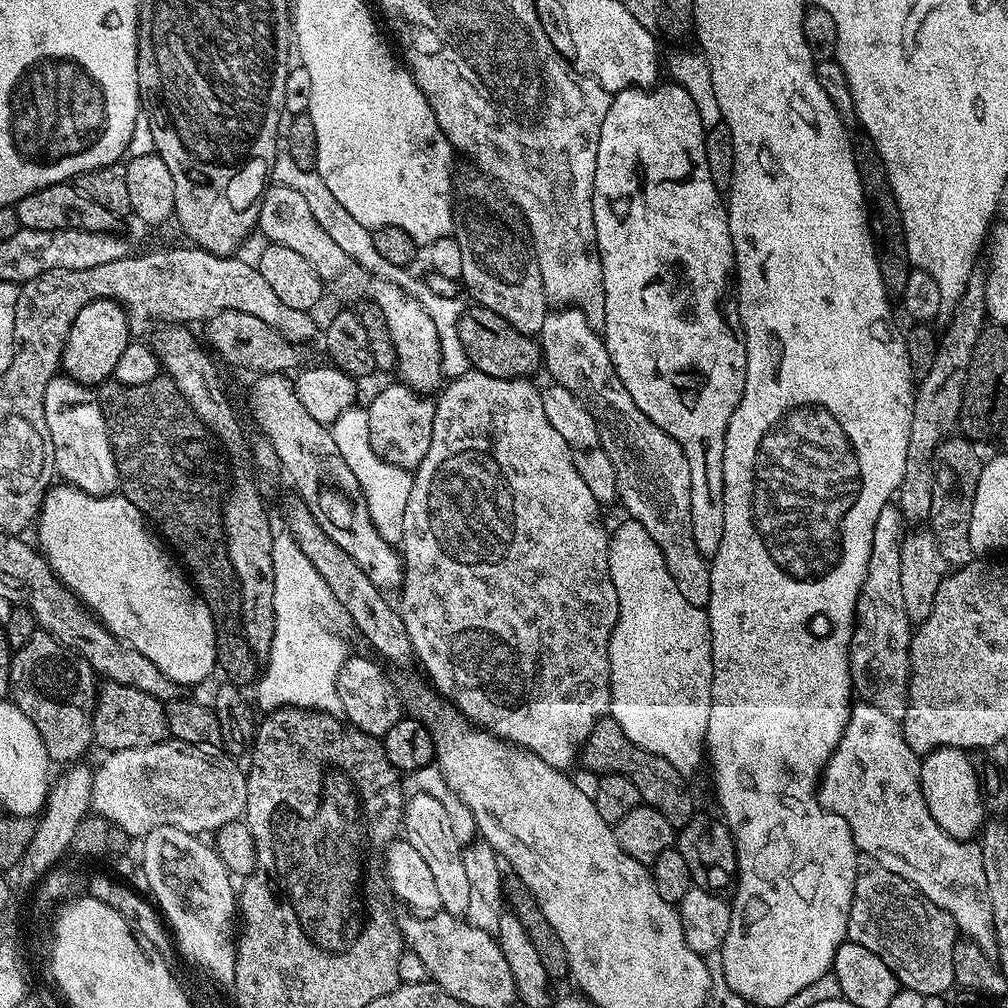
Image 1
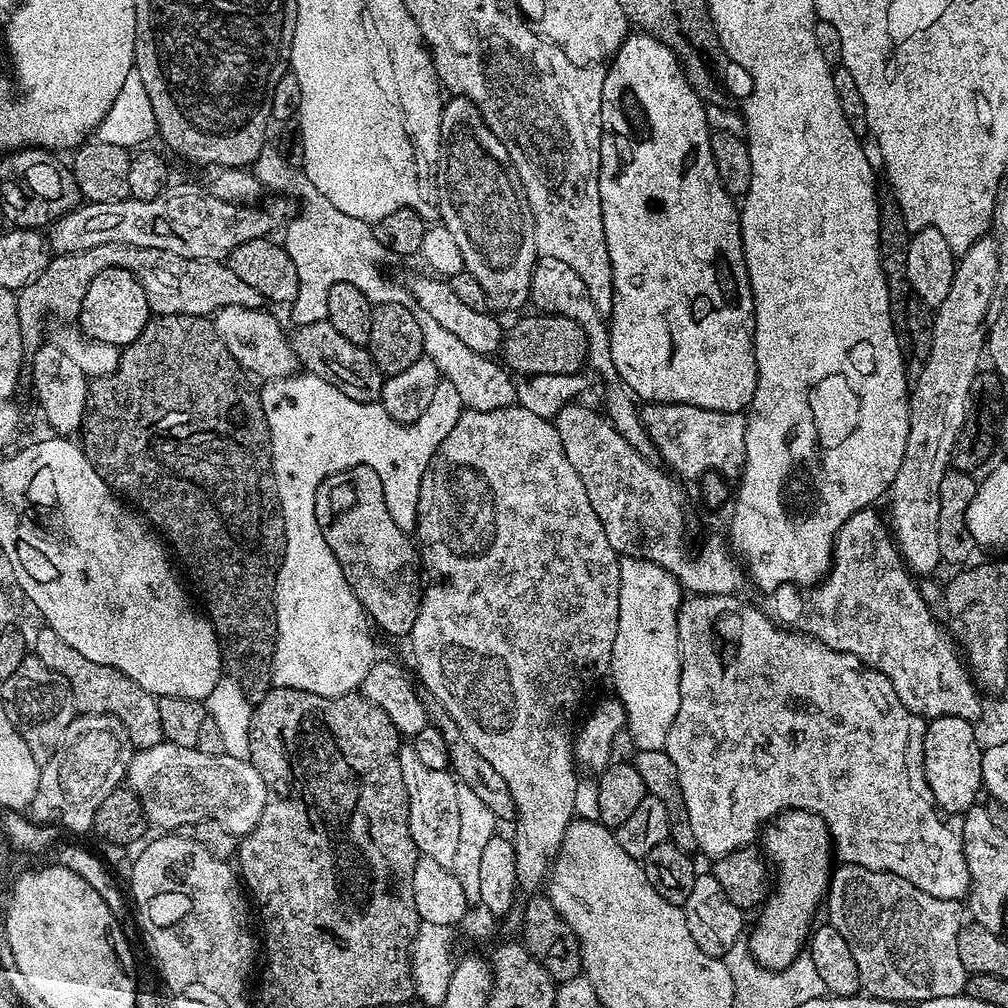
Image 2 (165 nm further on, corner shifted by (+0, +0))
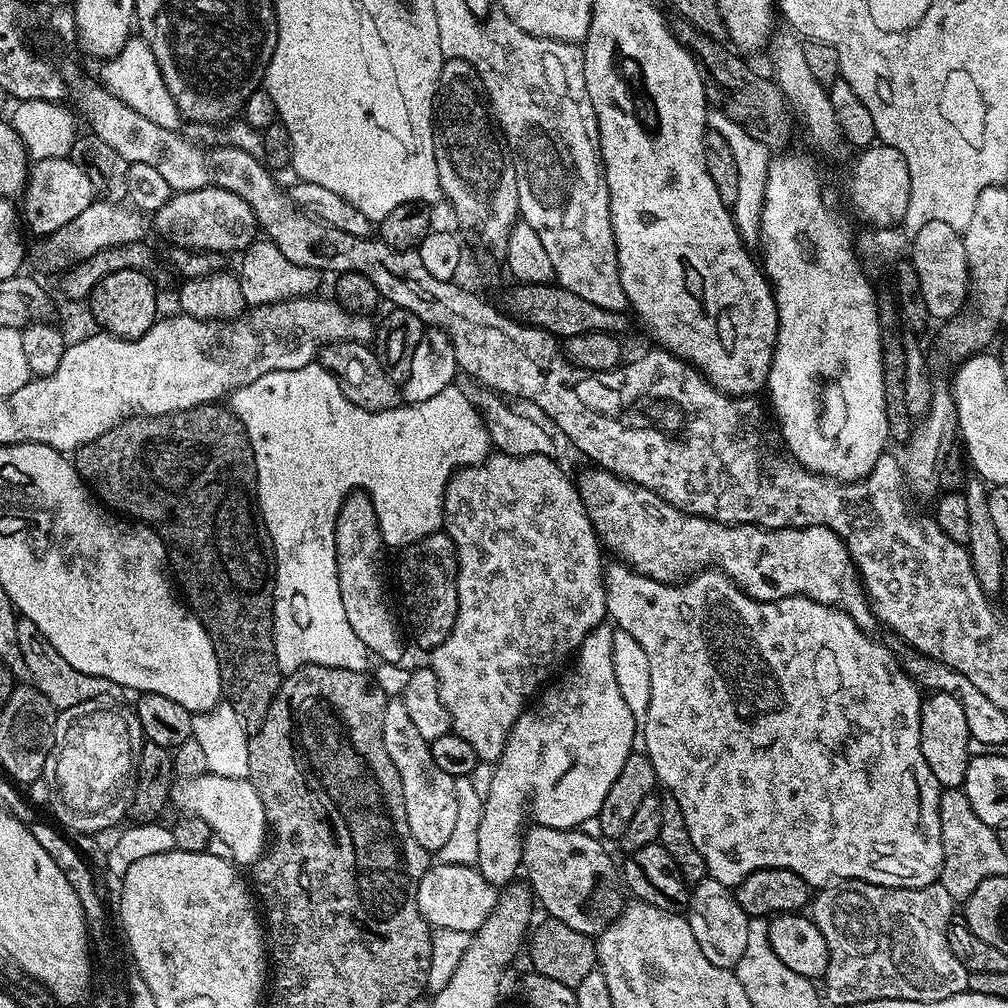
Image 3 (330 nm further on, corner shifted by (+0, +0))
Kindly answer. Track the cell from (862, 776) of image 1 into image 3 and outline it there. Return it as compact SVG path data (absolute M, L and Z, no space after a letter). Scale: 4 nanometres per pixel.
M612 562L604 569L604 589L606 590L606 606L611 623L619 631L628 632L646 650L646 658L650 662L650 706L642 717L642 745L643 751L650 758L656 771L657 781L668 787L667 791L678 802L682 810L682 818L686 818L686 830L690 830L690 842L698 846L698 854L702 854L702 862L706 862L708 876L722 882L726 887L735 889L750 874L767 868L785 868L798 878L802 878L813 889L819 890L835 884L838 880L861 880L867 884L877 884L887 888L921 888L937 883L944 861L944 847L942 846L942 826L940 825L940 793L942 791L938 778L934 778L934 770L930 770L930 762L922 755L920 741L920 705L922 692L915 680L904 671L904 665L884 644L879 644L865 629L860 628L842 610L826 606L822 602L814 602L805 596L787 596L781 600L755 600L750 598L724 572L705 570L697 572L695 576L683 582L663 584L661 580L651 580L648 576L638 574L623 562Z

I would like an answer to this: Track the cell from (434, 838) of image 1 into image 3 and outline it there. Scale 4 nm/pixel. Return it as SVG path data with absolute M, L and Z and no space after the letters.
M389 699L382 722L382 734L386 742L386 754L398 769L402 778L402 798L406 802L406 822L410 822L410 834L429 854L439 853L440 847L450 839L458 819L458 794L456 777L446 774L434 762L429 740L418 734L418 726L410 719L403 699Z

